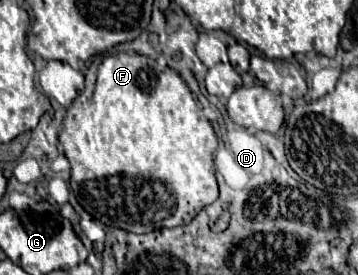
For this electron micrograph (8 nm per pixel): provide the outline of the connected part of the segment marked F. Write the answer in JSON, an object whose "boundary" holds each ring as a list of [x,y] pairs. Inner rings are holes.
{"boundary":[[[114,53],[102,58],[102,65],[98,65],[98,79],[96,79],[94,87],[94,95],[87,97],[83,91],[73,101],[72,105],[67,109],[64,117],[64,131],[60,133],[60,145],[64,149],[64,155],[68,157],[70,165],[72,165],[72,177],[70,177],[70,185],[72,191],[78,199],[78,203],[98,221],[102,221],[104,225],[110,227],[118,227],[124,231],[132,231],[132,233],[150,233],[152,229],[162,229],[162,227],[178,227],[178,225],[188,225],[206,205],[214,203],[218,199],[218,185],[216,185],[216,177],[214,177],[214,151],[218,145],[214,127],[210,125],[210,121],[206,121],[202,117],[200,107],[196,105],[196,101],[192,99],[192,93],[188,89],[188,85],[182,81],[182,77],[170,69],[170,67],[160,67],[154,59],[144,57],[144,55],[128,55],[128,53]]]}

